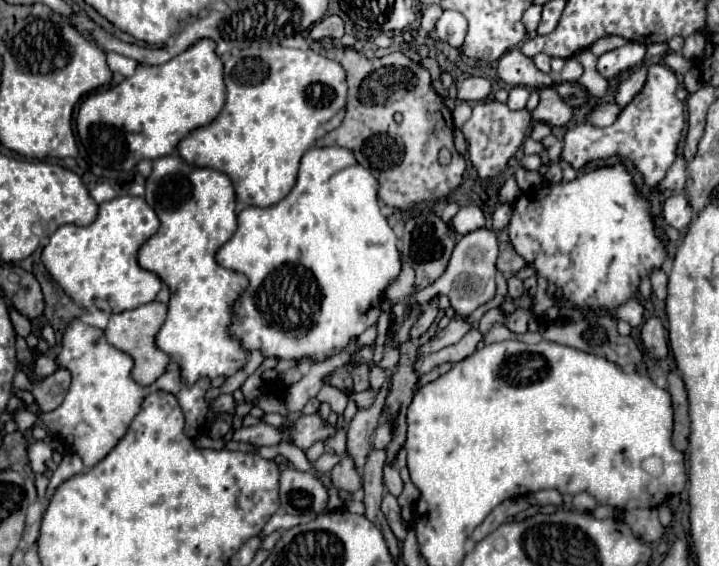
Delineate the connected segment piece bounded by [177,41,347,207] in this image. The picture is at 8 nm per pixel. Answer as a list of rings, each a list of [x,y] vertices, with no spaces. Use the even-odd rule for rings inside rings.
[[[257,41],[251,47],[233,53],[225,61],[225,85],[227,101],[221,115],[213,123],[191,131],[177,149],[181,157],[193,165],[211,167],[221,173],[225,171],[235,187],[237,199],[245,205],[271,207],[293,189],[303,153],[320,138],[315,133],[317,127],[345,109],[345,69],[337,61],[313,51],[304,41],[281,41],[279,45]]]

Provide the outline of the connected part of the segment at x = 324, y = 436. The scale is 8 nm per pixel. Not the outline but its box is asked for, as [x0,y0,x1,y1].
[291,413,337,451]

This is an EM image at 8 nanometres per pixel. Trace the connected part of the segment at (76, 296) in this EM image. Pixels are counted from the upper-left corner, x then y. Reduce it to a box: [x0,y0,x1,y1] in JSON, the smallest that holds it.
[41,195,161,313]

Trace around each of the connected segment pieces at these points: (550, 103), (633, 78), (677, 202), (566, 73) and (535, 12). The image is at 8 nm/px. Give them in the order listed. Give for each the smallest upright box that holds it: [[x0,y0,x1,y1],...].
[[533,87,573,127],[615,69,647,107],[663,193,693,231],[561,57,583,81],[523,5,539,33]]

